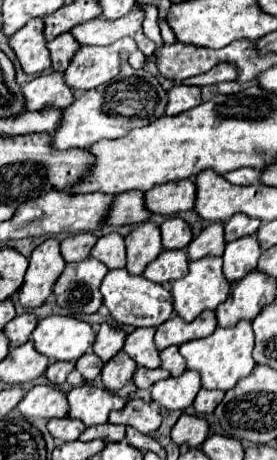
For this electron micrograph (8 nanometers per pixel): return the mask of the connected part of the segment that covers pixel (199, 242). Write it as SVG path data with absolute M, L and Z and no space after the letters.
M214 222L206 226L186 248L190 260L200 260L204 256L222 256L224 252L224 224Z

